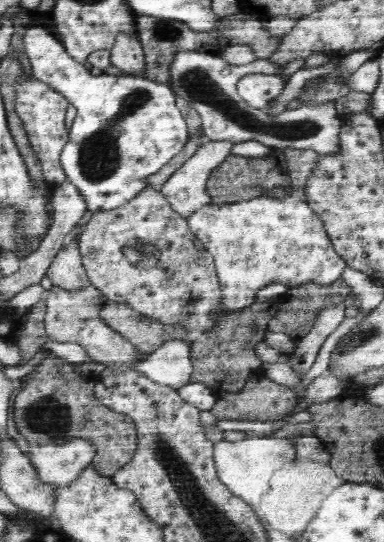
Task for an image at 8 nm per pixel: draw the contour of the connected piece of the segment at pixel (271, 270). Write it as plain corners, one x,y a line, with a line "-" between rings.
261,195
227,204
204,204
188,215
187,223
192,233
214,256
224,305
234,311
250,307
259,301
256,297
257,291
272,283
287,287
303,286
307,283
332,285
343,276
348,267
335,251
319,214
308,203
293,195
282,199

